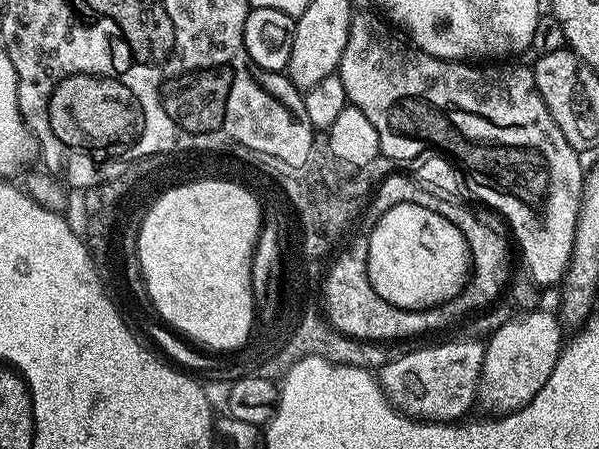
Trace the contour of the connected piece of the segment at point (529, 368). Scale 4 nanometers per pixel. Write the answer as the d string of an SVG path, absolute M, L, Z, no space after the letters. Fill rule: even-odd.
M531 309L491 332L483 354L481 395L499 407L495 409L503 413L519 410L531 403L541 385L549 381L549 373L559 365L559 355L565 346L564 324L560 316L555 315Z

